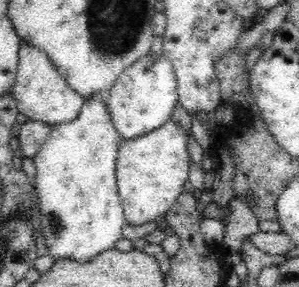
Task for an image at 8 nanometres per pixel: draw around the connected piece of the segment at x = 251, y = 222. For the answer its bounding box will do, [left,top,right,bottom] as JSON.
[222,198,261,253]

